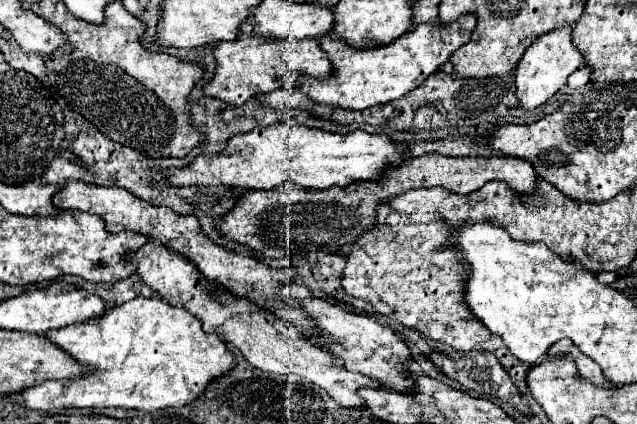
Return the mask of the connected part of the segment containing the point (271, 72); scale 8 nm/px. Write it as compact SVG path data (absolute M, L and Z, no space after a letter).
M242 24L240 36L232 42L218 42L214 48L214 56L218 62L214 78L204 86L204 94L224 100L230 106L240 106L252 96L260 96L266 92L272 92L280 86L296 86L298 76L312 76L312 78L330 78L334 74L334 68L318 48L318 40L298 40L298 38L286 38L286 40L270 40L264 36L250 36L250 28L254 24Z

